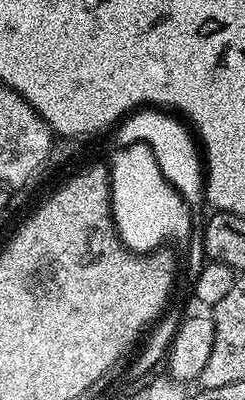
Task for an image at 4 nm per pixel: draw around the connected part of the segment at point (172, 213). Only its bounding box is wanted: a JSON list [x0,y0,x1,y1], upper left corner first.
[110,142,194,254]

